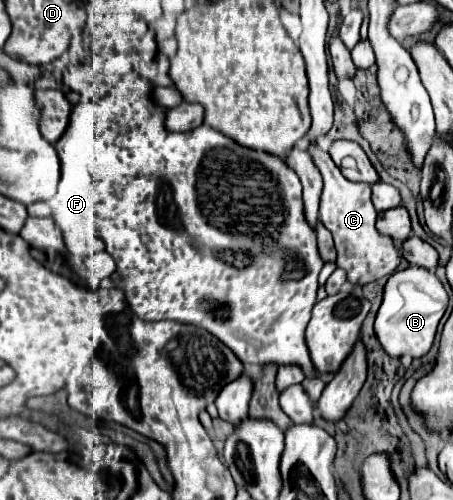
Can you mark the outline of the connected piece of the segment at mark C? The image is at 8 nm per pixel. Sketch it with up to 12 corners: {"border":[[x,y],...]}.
{"border":[[309,145],[325,181],[319,221],[357,285],[393,275],[395,241],[375,227],[371,187]]}

